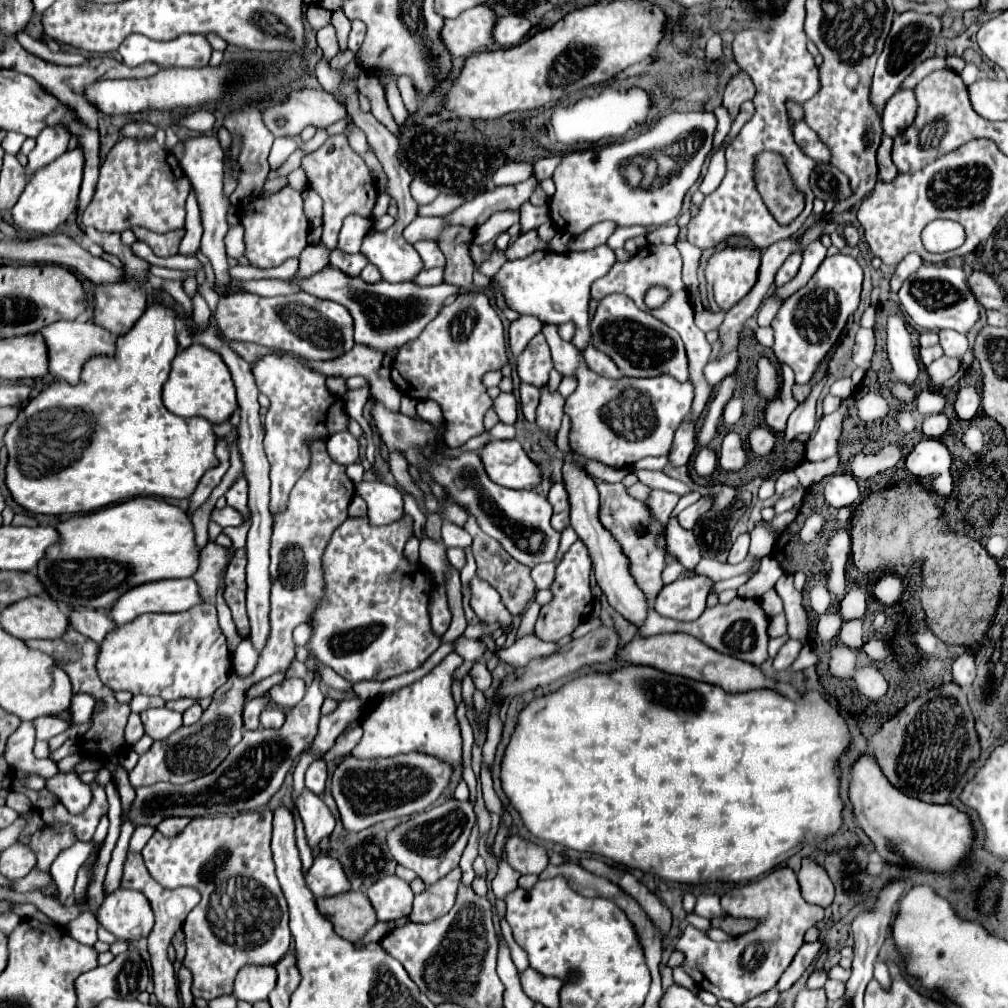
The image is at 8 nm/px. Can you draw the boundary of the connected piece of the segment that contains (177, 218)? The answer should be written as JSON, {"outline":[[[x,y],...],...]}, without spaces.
{"outline":[[[119,140],[107,154],[105,164],[99,170],[99,180],[91,204],[81,214],[83,226],[93,226],[101,232],[123,232],[133,226],[143,226],[153,232],[169,232],[183,228],[185,224],[185,200],[191,192],[191,182],[179,166],[179,160],[163,150],[155,140],[137,142],[137,140]]]}

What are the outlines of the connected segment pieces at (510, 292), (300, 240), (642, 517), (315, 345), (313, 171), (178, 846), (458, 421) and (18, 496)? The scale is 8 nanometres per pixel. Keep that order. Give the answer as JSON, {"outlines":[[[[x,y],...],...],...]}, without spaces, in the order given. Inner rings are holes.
{"outlines":[[[[597,246],[587,252],[567,252],[567,254],[555,254],[555,252],[533,252],[523,260],[505,262],[503,268],[491,278],[493,284],[501,290],[505,296],[505,302],[511,310],[519,314],[535,314],[541,322],[549,324],[563,324],[563,322],[575,322],[577,330],[577,346],[583,346],[583,350],[589,344],[591,332],[589,332],[589,292],[583,292],[583,288],[591,288],[591,284],[605,276],[611,266],[615,264],[615,252],[607,246]]],[[[283,188],[271,196],[255,196],[239,210],[239,222],[245,228],[245,258],[255,268],[273,268],[283,264],[287,258],[299,256],[307,246],[309,220],[303,212],[301,192]]],[[[599,482],[599,496],[601,496],[601,510],[599,518],[603,526],[621,542],[623,552],[627,554],[631,562],[631,574],[635,576],[639,588],[645,592],[649,604],[653,604],[655,596],[663,588],[661,582],[661,572],[665,566],[665,550],[659,546],[659,538],[665,534],[665,526],[653,516],[651,508],[643,502],[633,498],[623,484],[609,484],[609,482]]],[[[237,292],[219,298],[215,322],[227,340],[255,342],[285,350],[307,360],[331,360],[353,348],[353,320],[337,302],[297,292],[289,296],[263,298],[249,292]]],[[[345,134],[329,138],[319,150],[315,150],[313,154],[307,154],[301,160],[301,166],[307,172],[309,186],[313,186],[317,190],[317,194],[323,198],[323,208],[325,208],[323,242],[329,250],[333,250],[337,246],[337,234],[341,230],[341,222],[345,220],[347,214],[357,212],[363,218],[371,218],[375,200],[379,196],[377,184],[375,184],[365,160],[349,146]]],[[[269,810],[245,812],[235,818],[215,816],[215,818],[193,818],[187,828],[175,836],[165,838],[157,830],[143,848],[143,860],[153,876],[163,888],[175,890],[181,886],[191,886],[201,892],[201,902],[189,912],[183,932],[187,942],[187,954],[183,964],[193,972],[193,996],[197,998],[217,998],[221,994],[233,992],[233,980],[241,966],[245,964],[277,964],[289,950],[289,914],[287,900],[281,892],[279,880],[275,876],[275,864],[269,844]]],[[[469,290],[445,306],[417,340],[399,348],[391,364],[391,376],[397,376],[397,384],[403,384],[405,394],[417,396],[417,400],[435,400],[441,406],[447,424],[445,444],[457,448],[485,432],[483,416],[493,400],[487,394],[483,376],[489,370],[501,370],[507,362],[505,334],[497,310],[483,292]]],[[[155,300],[147,306],[135,328],[117,338],[117,354],[113,358],[91,358],[83,368],[79,384],[71,386],[65,380],[53,380],[37,398],[21,408],[3,438],[9,454],[5,484],[21,508],[33,514],[87,514],[135,496],[181,500],[195,492],[201,476],[217,464],[217,438],[205,418],[179,418],[163,406],[161,390],[177,354],[175,318],[173,308]],[[83,424],[85,438],[79,438],[79,426]]]]}

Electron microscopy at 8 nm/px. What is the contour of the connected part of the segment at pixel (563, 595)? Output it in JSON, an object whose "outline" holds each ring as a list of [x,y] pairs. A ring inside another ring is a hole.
{"outline":[[[577,540],[569,552],[563,556],[563,560],[557,566],[557,574],[555,574],[555,582],[551,586],[553,592],[553,600],[541,608],[541,614],[535,622],[535,634],[541,640],[549,640],[549,642],[557,642],[563,636],[569,636],[581,622],[585,622],[589,618],[591,612],[591,602],[593,602],[593,594],[591,594],[591,571],[592,562],[589,560],[589,554],[585,544],[581,540]]]}

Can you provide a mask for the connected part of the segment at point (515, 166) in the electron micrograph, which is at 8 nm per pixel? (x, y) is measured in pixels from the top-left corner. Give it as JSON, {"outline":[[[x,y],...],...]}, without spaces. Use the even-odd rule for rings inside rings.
{"outline":[[[509,162],[505,166],[501,166],[495,176],[493,176],[493,182],[497,186],[511,185],[515,182],[523,182],[531,176],[531,170],[533,166],[529,162]]]}

